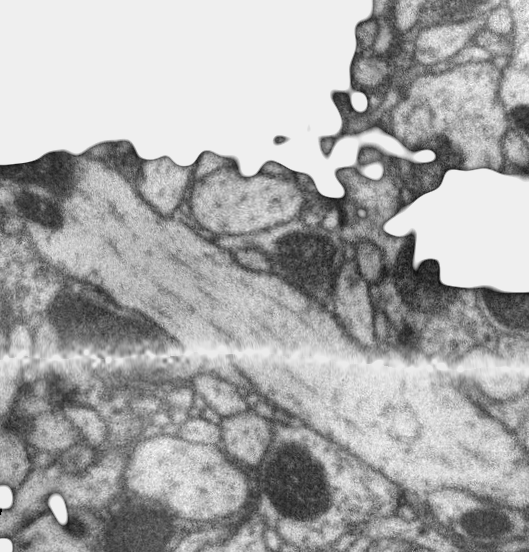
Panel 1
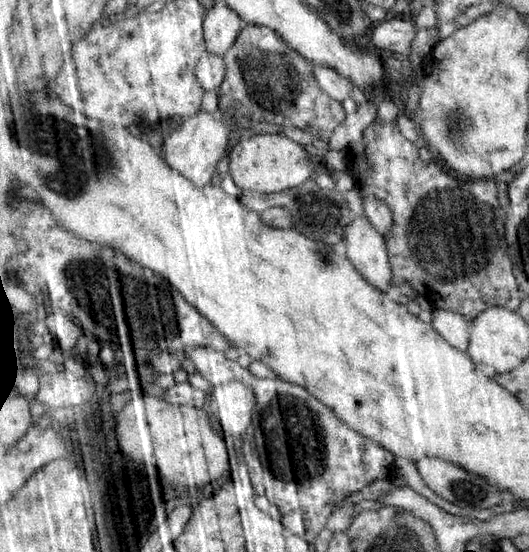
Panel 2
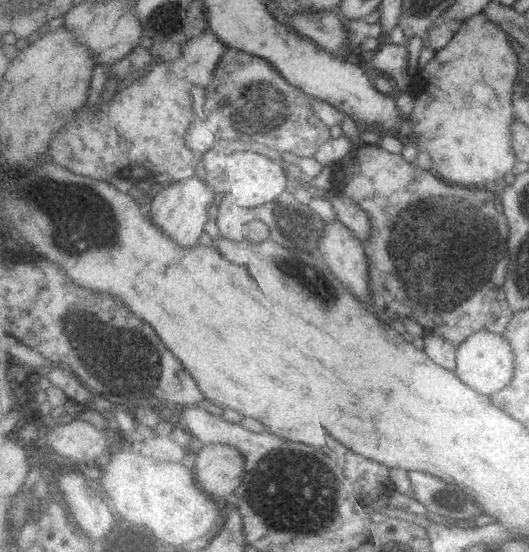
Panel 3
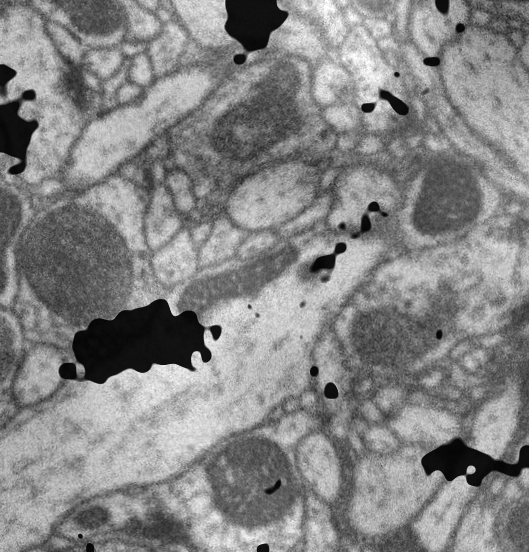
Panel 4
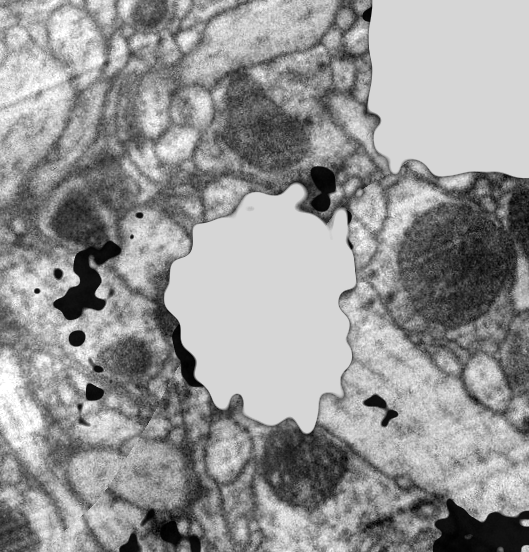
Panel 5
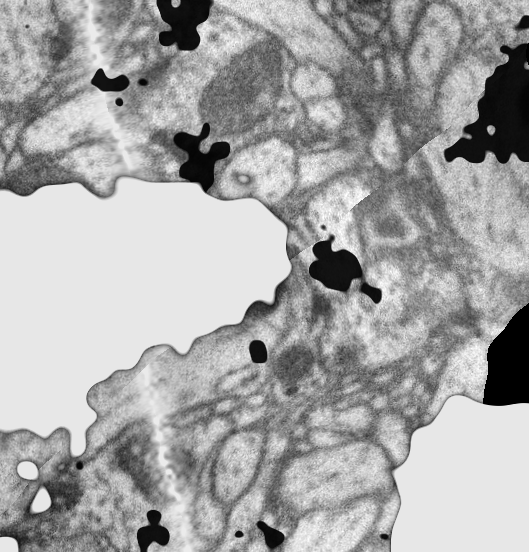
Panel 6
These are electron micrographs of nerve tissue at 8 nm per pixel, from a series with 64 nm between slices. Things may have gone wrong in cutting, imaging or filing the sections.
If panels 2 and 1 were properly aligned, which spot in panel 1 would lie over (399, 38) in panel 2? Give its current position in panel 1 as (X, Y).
(384, 75)

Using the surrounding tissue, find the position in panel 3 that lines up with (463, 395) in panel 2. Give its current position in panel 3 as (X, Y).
(453, 412)

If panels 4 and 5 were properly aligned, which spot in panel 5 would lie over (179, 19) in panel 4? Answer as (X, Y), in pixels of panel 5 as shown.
(330, 27)

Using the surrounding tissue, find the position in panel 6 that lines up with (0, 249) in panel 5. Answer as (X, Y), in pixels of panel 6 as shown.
(467, 266)

